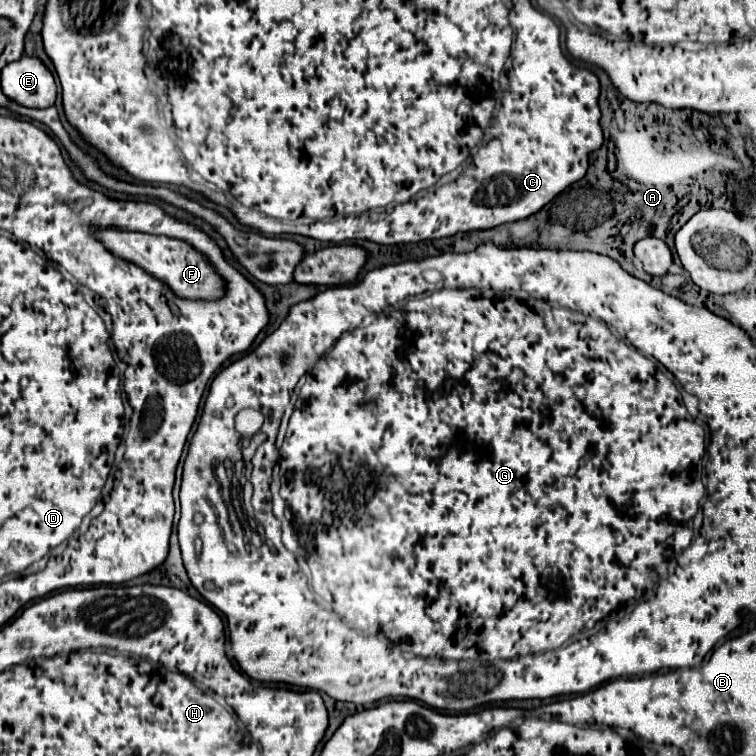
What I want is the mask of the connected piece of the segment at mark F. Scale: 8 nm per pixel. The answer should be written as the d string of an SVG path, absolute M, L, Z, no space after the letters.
M93 228L93 236L117 258L125 258L127 262L141 266L149 276L157 278L169 290L183 300L221 300L225 296L225 278L217 276L217 270L209 262L209 258L199 252L195 246L185 244L185 240L155 236L143 232L127 232L121 228Z

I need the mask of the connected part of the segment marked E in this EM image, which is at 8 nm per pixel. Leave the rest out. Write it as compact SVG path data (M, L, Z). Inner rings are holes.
M23 56L7 64L1 72L1 86L9 98L29 108L47 108L55 104L55 78L35 56Z

